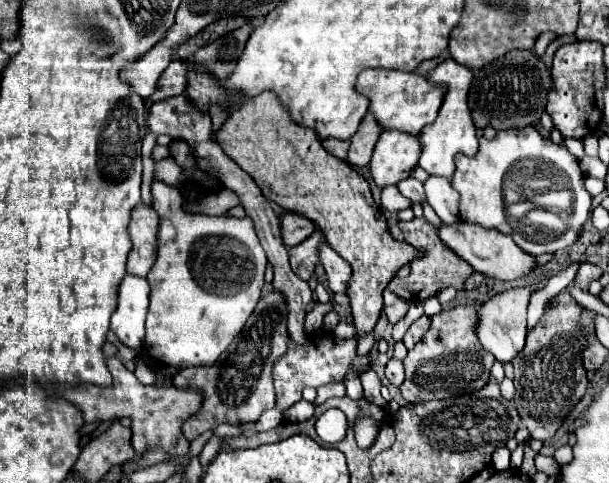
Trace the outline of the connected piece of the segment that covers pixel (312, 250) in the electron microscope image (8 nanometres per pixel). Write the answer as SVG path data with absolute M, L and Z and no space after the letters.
M314 231L306 241L302 241L300 245L290 249L290 265L296 271L296 275L304 281L308 281L314 275L314 267L320 263L318 251L320 251L320 243L324 243L324 235L322 231Z

